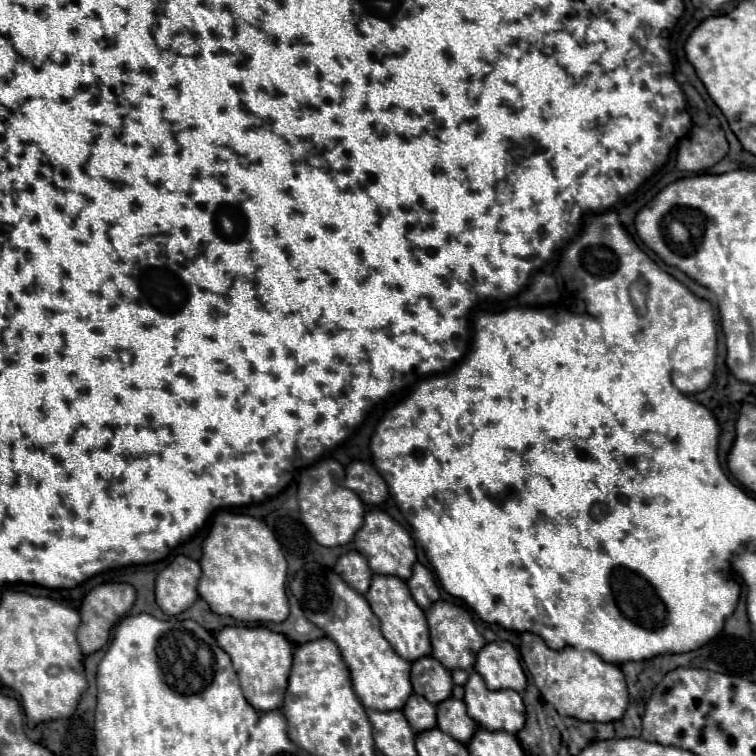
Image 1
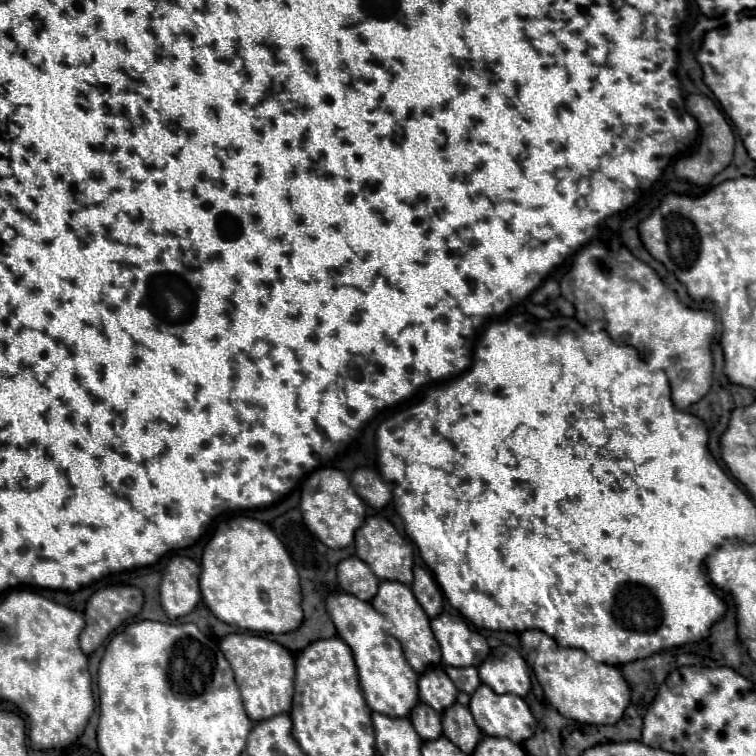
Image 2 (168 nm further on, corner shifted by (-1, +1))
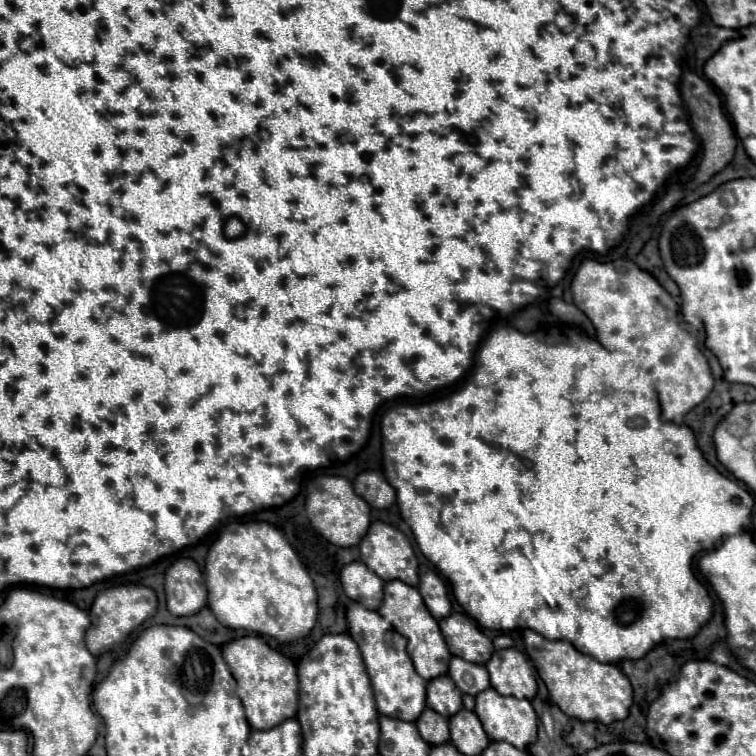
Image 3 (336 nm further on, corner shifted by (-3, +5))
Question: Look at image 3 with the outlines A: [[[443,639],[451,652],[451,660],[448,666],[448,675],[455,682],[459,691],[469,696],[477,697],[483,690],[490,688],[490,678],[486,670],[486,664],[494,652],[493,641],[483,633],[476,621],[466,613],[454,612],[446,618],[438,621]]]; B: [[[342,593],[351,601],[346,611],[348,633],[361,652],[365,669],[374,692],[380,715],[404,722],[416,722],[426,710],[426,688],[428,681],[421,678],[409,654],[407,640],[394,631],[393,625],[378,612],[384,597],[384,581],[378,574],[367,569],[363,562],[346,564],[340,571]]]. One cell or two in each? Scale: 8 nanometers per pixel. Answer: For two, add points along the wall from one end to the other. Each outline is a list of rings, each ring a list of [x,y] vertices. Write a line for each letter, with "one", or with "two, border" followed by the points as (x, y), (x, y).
A: two, border (452, 657), (458, 656), (463, 660), (485, 665)
B: two, border (351, 601), (358, 601), (365, 607), (377, 611)

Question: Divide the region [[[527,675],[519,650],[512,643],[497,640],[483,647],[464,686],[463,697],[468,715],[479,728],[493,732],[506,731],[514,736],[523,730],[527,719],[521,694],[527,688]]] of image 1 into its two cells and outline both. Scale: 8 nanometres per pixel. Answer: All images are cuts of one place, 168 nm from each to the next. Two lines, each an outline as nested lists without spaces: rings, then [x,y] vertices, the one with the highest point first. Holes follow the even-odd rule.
[[[505,640],[488,642],[479,652],[473,671],[481,675],[492,691],[511,689],[522,694],[527,688],[528,673],[519,650]]]
[[[474,671],[464,690],[463,700],[468,715],[479,728],[493,732],[506,731],[514,736],[523,730],[527,719],[520,693],[511,689],[492,691],[481,675]]]

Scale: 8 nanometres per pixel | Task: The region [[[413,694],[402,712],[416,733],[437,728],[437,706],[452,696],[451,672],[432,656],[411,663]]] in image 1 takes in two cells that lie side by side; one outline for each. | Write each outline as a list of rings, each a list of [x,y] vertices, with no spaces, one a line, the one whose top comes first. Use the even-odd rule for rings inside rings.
[[[432,656],[411,663],[413,694],[420,695],[433,705],[439,705],[452,696],[455,686],[451,672]]]
[[[412,694],[401,711],[416,733],[437,728],[437,705],[433,705],[420,695]]]

